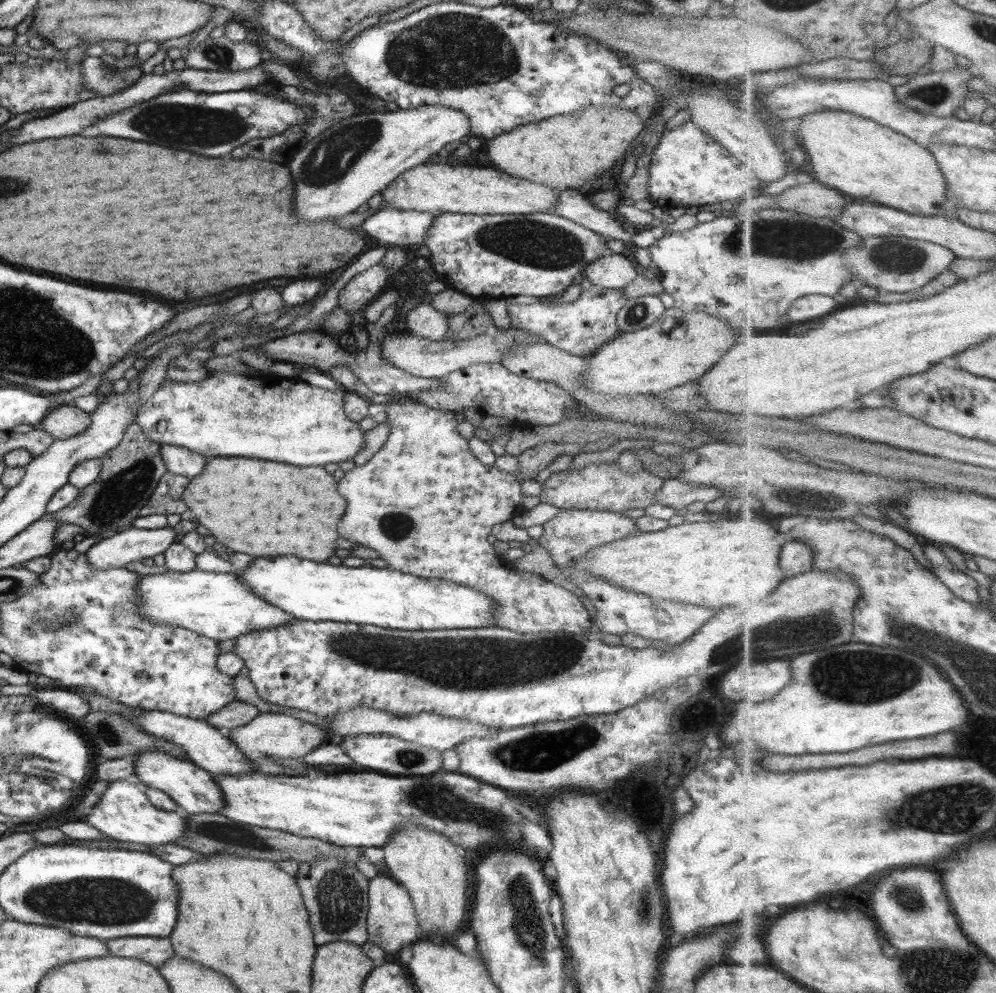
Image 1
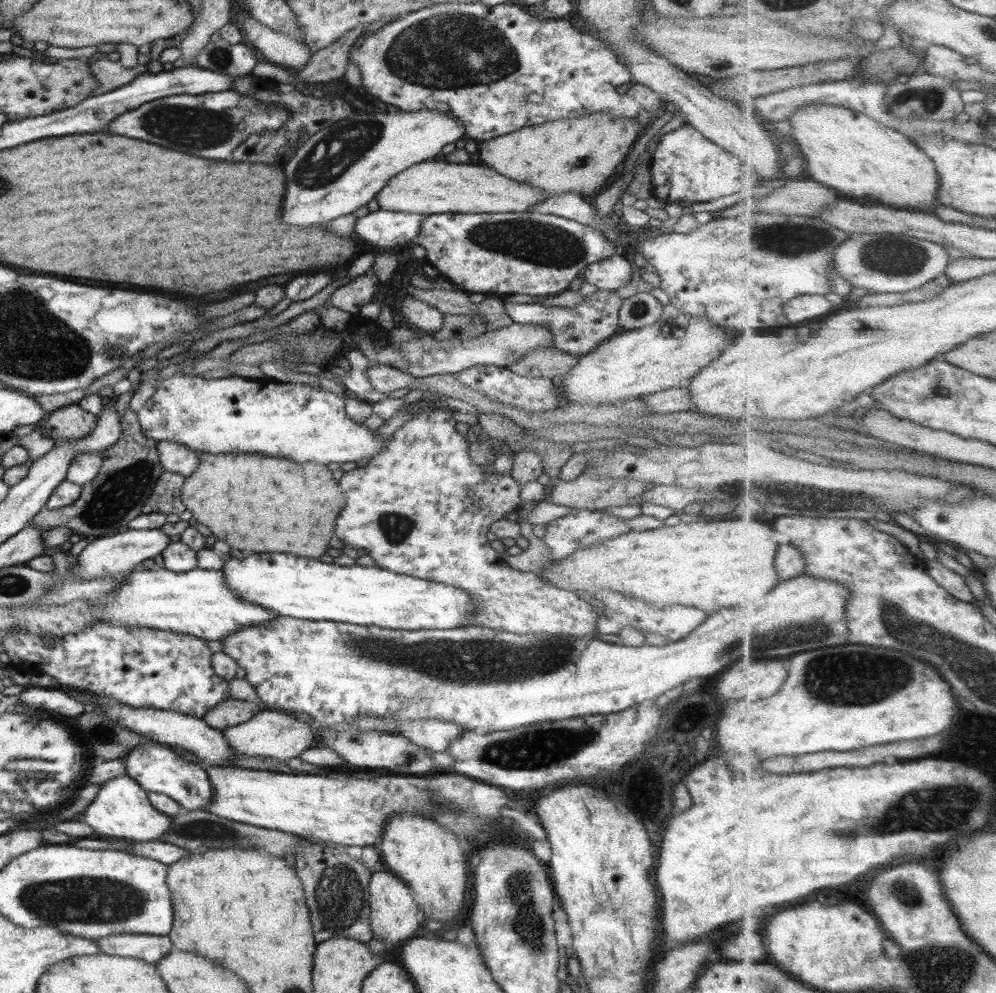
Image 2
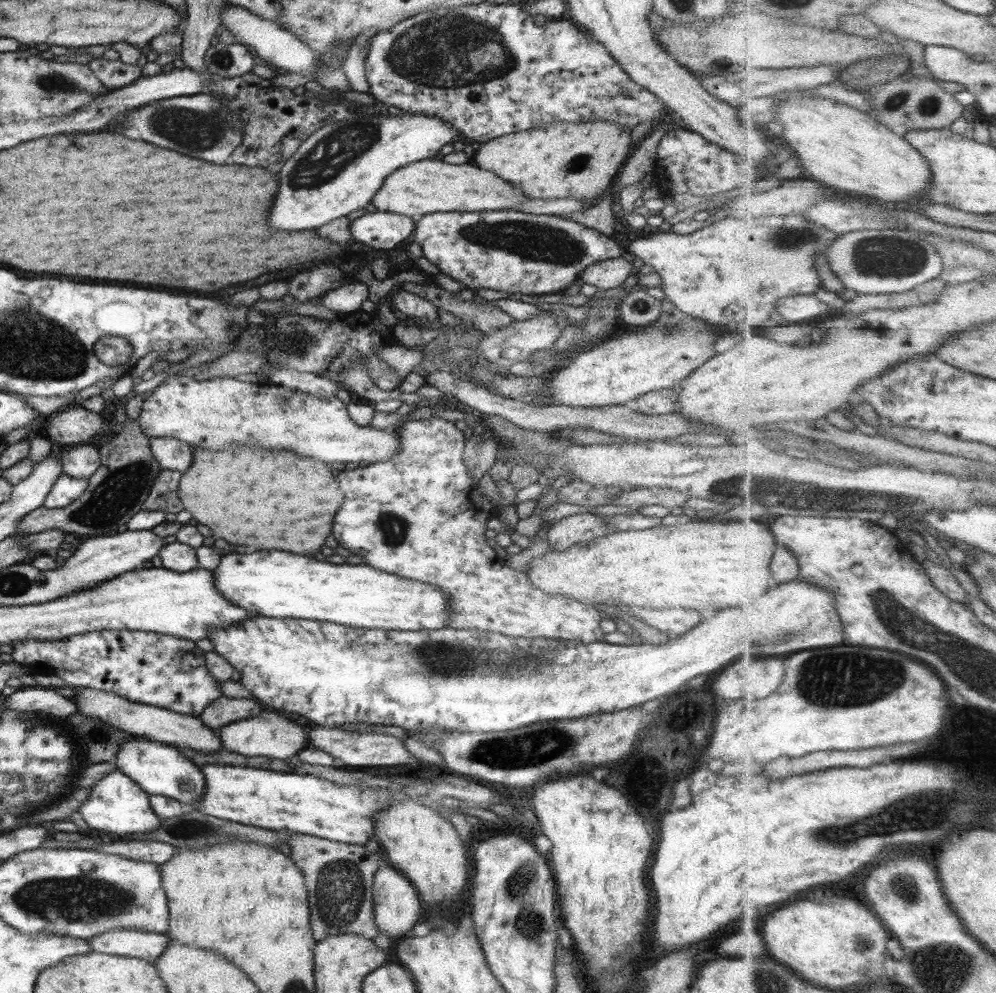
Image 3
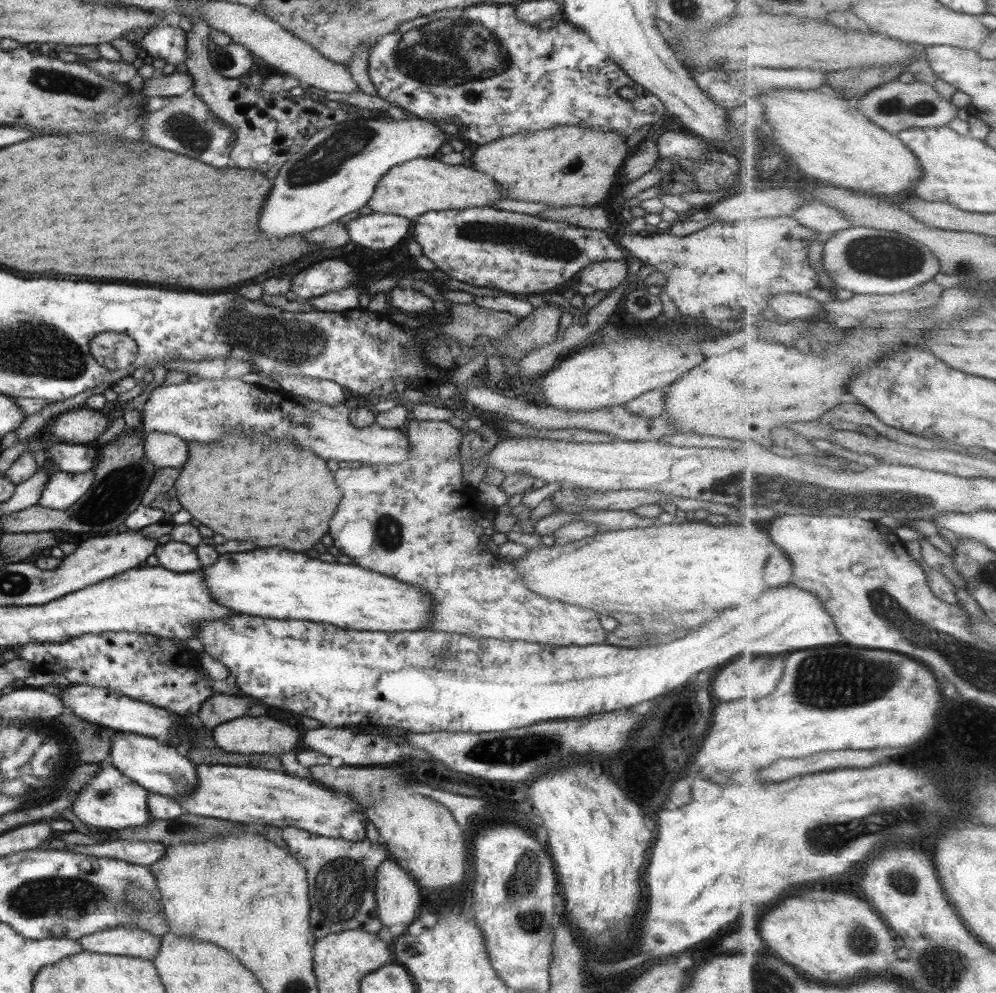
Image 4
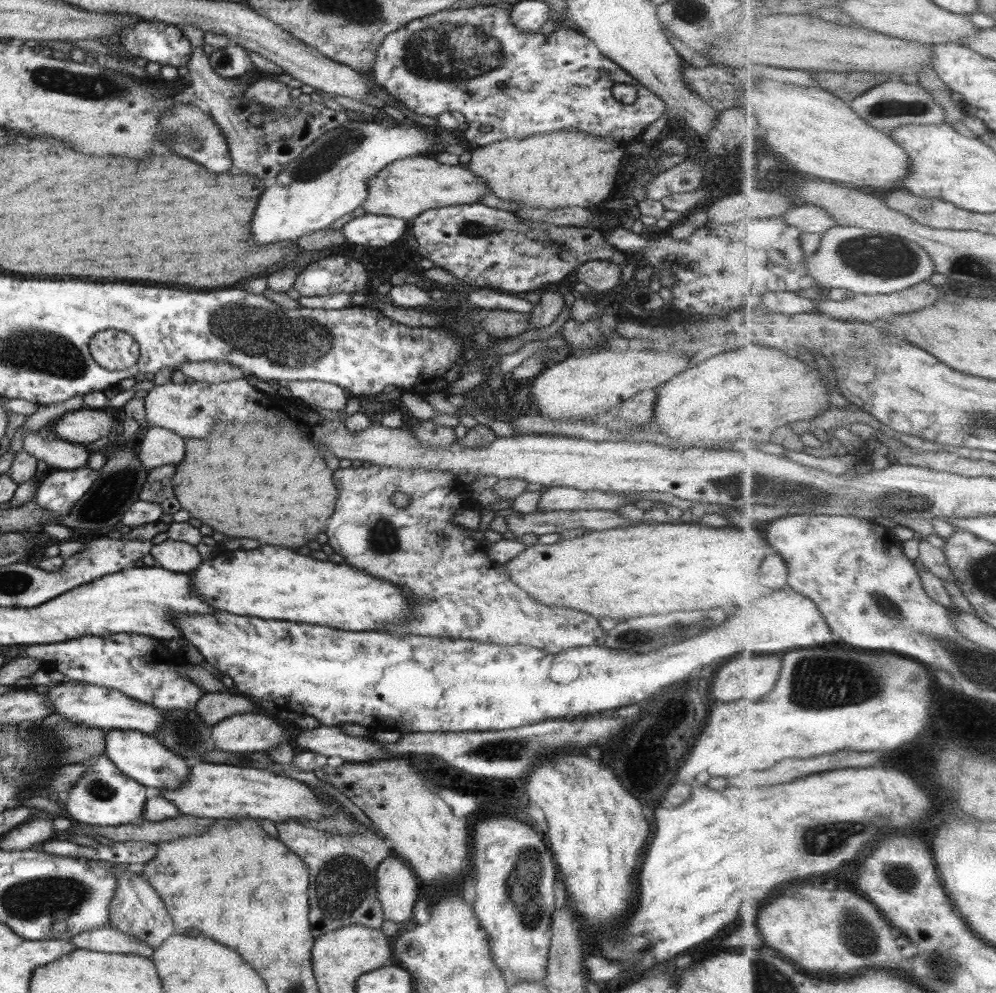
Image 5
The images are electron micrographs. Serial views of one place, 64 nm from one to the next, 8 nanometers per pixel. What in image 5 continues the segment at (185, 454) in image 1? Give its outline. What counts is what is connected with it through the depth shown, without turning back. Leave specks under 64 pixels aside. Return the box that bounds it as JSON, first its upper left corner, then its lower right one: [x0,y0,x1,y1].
[138,426,184,470]

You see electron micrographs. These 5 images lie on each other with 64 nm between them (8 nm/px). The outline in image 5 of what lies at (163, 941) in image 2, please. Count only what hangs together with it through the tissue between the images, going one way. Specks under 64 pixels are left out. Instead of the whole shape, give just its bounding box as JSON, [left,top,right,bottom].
[68,925,154,958]

